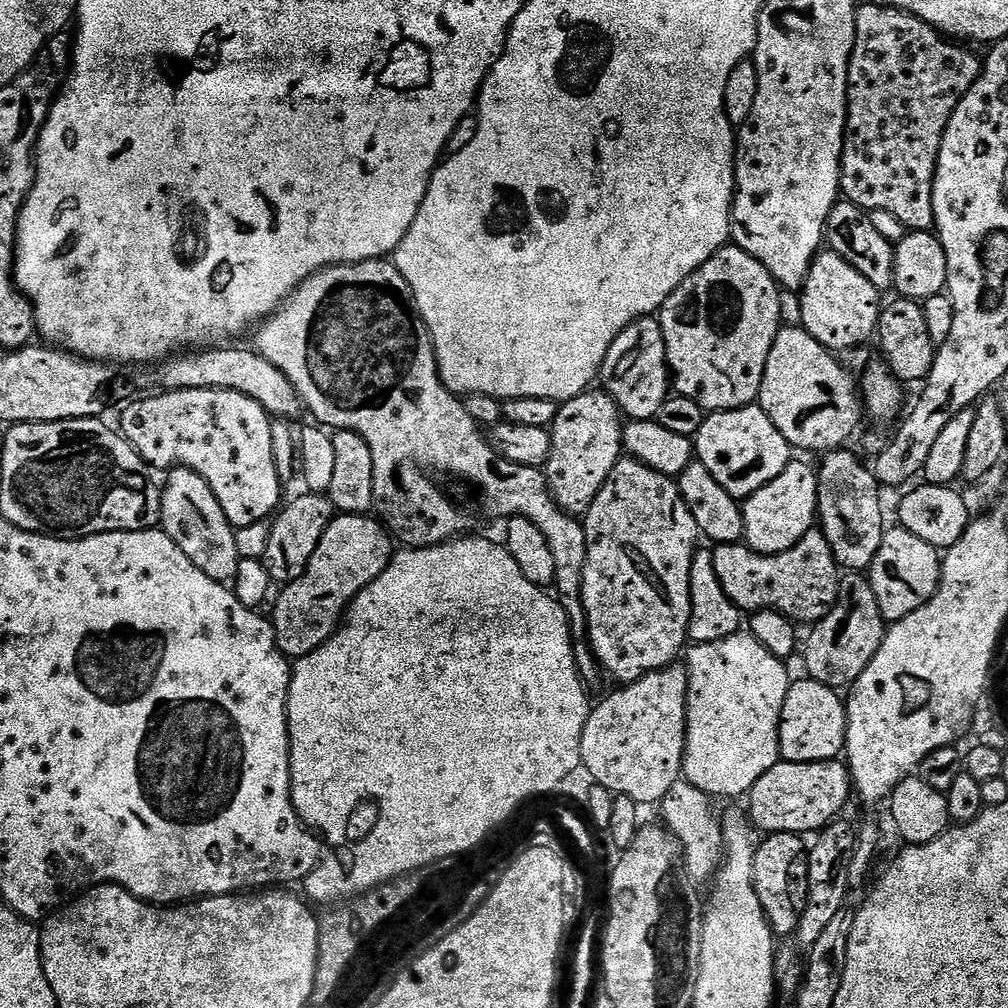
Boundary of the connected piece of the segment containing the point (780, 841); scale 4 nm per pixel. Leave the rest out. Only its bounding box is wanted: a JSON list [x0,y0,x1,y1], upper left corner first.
[752,832,808,938]

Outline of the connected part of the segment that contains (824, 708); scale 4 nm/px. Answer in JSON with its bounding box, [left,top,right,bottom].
[780,678,848,764]

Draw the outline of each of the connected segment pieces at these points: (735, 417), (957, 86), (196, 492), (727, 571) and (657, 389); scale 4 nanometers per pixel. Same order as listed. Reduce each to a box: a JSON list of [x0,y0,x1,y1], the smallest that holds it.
[[694,406,794,502],[840,2,982,232],[162,466,241,582],[711,527,842,622],[598,319,670,421]]

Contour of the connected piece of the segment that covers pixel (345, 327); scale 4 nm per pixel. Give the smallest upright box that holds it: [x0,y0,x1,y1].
[255,259,586,626]

